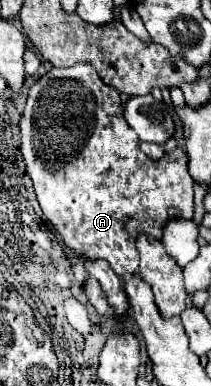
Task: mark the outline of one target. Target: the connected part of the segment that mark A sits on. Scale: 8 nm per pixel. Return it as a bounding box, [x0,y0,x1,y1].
[19,63,193,277]

